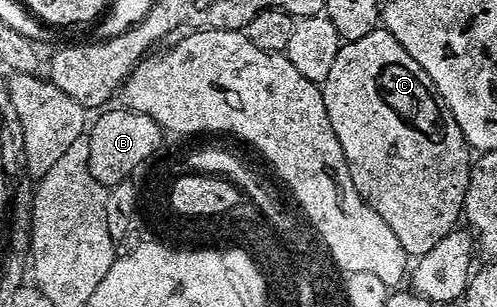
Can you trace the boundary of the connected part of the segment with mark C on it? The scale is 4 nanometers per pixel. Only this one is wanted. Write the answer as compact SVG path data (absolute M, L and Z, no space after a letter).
M377 28L373 32L369 32L369 36L361 36L361 40L343 42L340 45L337 60L333 60L333 69L326 80L321 83L321 89L325 108L329 112L329 122L333 124L333 130L337 132L337 140L341 144L341 150L345 152L345 160L349 164L349 176L353 180L357 192L369 204L369 208L373 208L373 212L377 212L377 216L381 216L381 220L385 220L385 224L389 224L389 228L393 228L393 236L397 236L397 240L401 240L401 248L407 255L420 256L429 252L442 237L456 229L458 222L455 221L460 221L461 215L464 213L463 201L469 186L473 163L473 154L468 147L467 137L461 132L453 112L449 112L437 84L433 84L433 80L429 80L429 72L425 72L425 68L421 68L421 64L417 64L417 60L413 60L413 56L409 56L409 52L405 52L405 48L401 48L399 41L388 30Z

